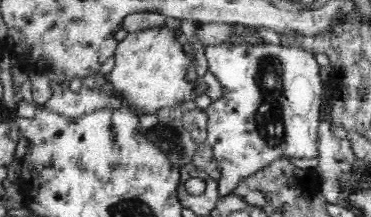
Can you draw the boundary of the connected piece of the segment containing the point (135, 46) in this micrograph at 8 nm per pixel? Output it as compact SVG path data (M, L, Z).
M166 25L128 32L127 37L117 43L113 59L113 69L105 75L107 82L102 87L112 92L115 99L127 103L127 107L138 115L152 114L162 107L173 109L182 102L206 94L207 85L202 78L194 82L186 80L186 73L191 67L190 57L178 42L176 32Z

